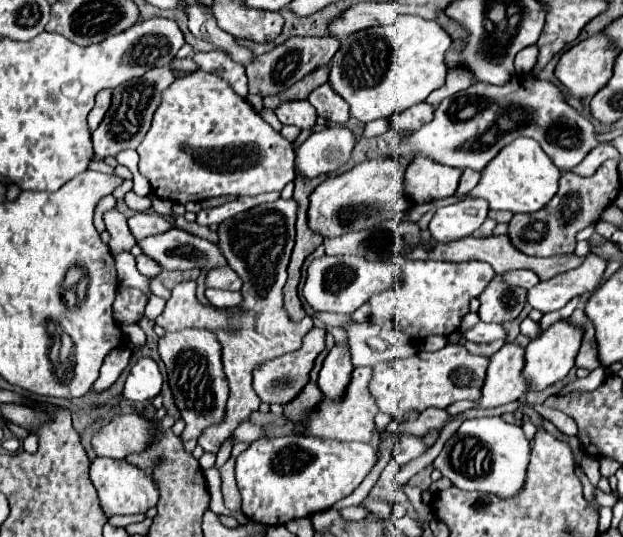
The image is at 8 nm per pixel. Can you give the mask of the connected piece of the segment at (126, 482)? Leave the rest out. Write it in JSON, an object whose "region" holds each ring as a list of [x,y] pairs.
{"region":[[[96,457],[90,461],[88,475],[90,475],[92,485],[98,491],[98,501],[100,501],[100,507],[106,517],[146,513],[150,507],[154,507],[158,503],[158,495],[160,495],[158,485],[146,469],[140,469],[140,467],[130,465],[126,461]]]}

